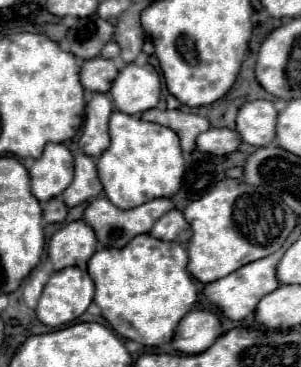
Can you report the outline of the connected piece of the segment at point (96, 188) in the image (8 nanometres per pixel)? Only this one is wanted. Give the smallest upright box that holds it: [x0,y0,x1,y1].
[61,153,103,207]

